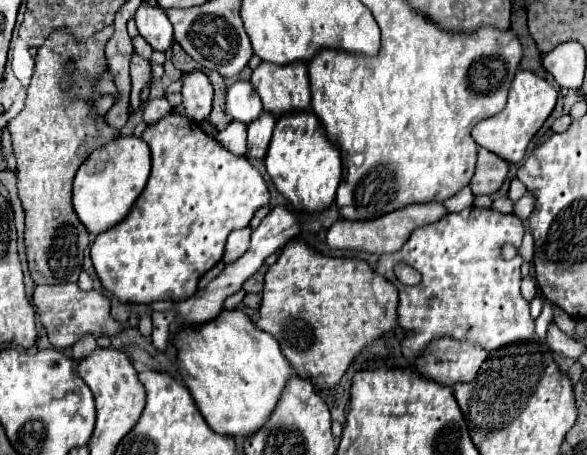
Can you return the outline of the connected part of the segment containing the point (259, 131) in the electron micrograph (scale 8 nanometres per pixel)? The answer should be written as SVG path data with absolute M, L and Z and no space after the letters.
M262 113L256 121L248 125L248 151L246 151L248 159L264 159L268 151L268 143L274 133L274 125L276 125L276 117L266 113Z

